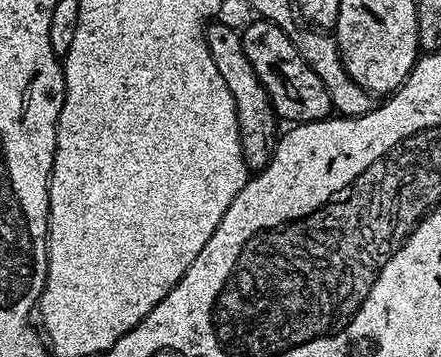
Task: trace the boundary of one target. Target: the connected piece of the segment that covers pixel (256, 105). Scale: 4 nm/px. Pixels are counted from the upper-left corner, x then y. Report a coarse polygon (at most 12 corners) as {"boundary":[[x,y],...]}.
{"boundary":[[216,20],[205,39],[235,100],[243,160],[269,163],[279,118],[243,52]]}

